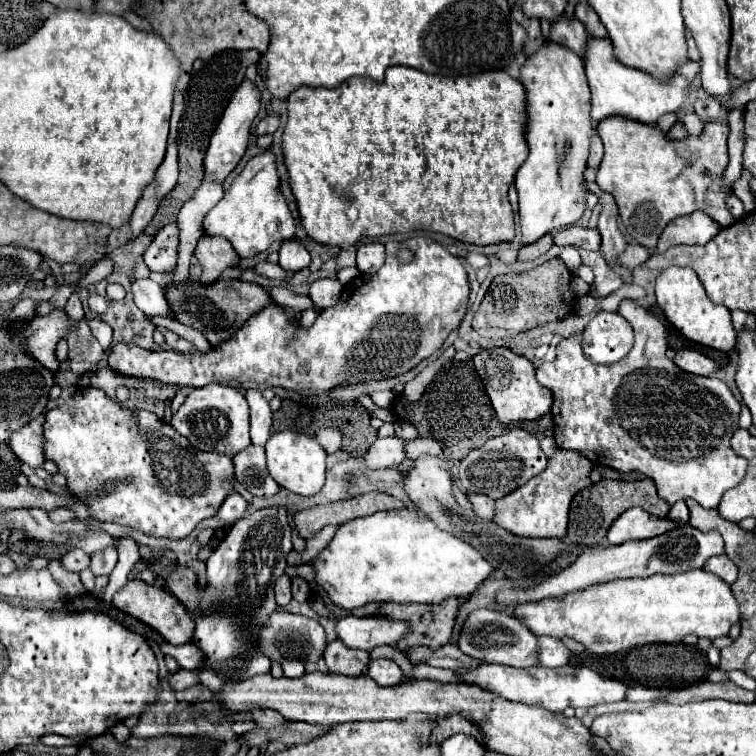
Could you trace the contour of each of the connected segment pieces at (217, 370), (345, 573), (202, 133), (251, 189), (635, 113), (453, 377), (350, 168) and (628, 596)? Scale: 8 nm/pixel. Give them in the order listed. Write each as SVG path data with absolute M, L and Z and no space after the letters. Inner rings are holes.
M413 237L401 243L389 241L385 249L387 249L387 259L383 267L375 273L359 275L353 283L345 285L341 301L335 303L333 307L323 309L309 329L289 319L285 309L273 303L263 307L259 313L251 315L247 323L239 329L239 333L211 347L207 353L191 355L191 353L177 353L177 351L147 351L133 343L117 343L111 347L111 353L107 357L109 369L125 377L151 379L151 381L157 381L163 385L175 385L175 387L205 387L207 383L213 383L213 381L219 381L219 383L253 381L257 385L297 391L303 397L319 395L321 391L331 391L343 385L357 385L363 381L403 375L411 371L415 365L419 365L423 359L439 351L447 335L459 327L467 311L469 285L467 285L467 273L461 261L431 239ZM401 249L411 251L413 261L401 263L397 259L397 253Z
M415 509L401 511L381 511L369 517L353 519L339 525L335 537L329 545L311 561L317 585L327 593L327 597L341 609L355 609L367 603L439 603L447 597L465 597L475 593L475 589L493 571L491 565L479 555L477 549L465 541L441 531L431 519L423 517Z
M251 49L251 51L223 51L223 53L217 53L211 61L207 61L203 65L201 71L197 71L193 77L191 77L191 83L187 87L187 93L185 93L185 113L179 121L179 131L177 131L177 143L179 143L179 181L175 185L175 189L163 197L155 217L151 219L151 223L145 227L145 233L147 235L155 235L161 227L165 227L169 221L175 221L181 205L185 201L189 201L195 193L195 189L201 185L201 179L203 179L203 155L207 151L207 145L209 145L209 139L213 135L225 111L225 107L229 105L235 89L243 83L245 79L245 71L247 71L247 65L251 63L257 63L261 57L259 51Z
M271 149L255 155L203 221L203 231L207 235L227 237L239 257L255 257L273 241L291 239L295 235L295 219L287 207L285 197L279 191L281 179L275 161L277 159Z
M589 35L583 61L585 61L591 95L593 95L591 119L595 121L601 121L609 115L623 115L623 117L645 121L651 125L651 123L657 123L661 115L679 111L689 95L689 81L683 75L675 75L667 83L661 83L645 71L631 69L619 63L613 55L613 47L609 39L597 39Z
M471 359L451 361L437 373L435 381L427 387L421 401L405 405L405 401L399 397L393 403L393 411L397 417L405 415L407 421L419 431L419 437L431 437L439 441L445 457L451 461L461 461L471 449L479 449L491 437L507 433L513 427L499 423Z
M389 67L385 73L383 83L375 83L373 79L347 79L339 87L333 89L321 89L321 87L299 87L291 93L287 99L289 105L289 121L283 133L283 153L285 153L285 165L289 169L291 189L295 193L301 223L307 231L307 235L323 245L331 247L351 247L363 237L379 237L379 235L391 235L391 233L407 233L415 229L423 231L435 231L449 235L453 239L459 239L463 243L471 245L493 245L503 241L513 241L515 237L515 221L513 221L513 209L507 199L509 185L515 179L517 169L527 159L527 143L525 143L525 89L523 85L513 79L505 71L487 71L477 75L457 75L457 77L443 77L443 75L429 75L423 71L417 71L413 67Z
M689 569L685 573L675 573L675 575L651 575L643 579L641 577L615 579L615 581L587 587L577 593L569 593L565 597L523 603L513 609L511 617L519 619L533 635L539 635L539 637L547 635L553 639L573 637L575 641L583 643L587 651L595 655L613 655L613 653L623 653L623 651L629 651L631 647L641 647L649 643L677 643L685 635L697 635L707 639L723 637L729 633L731 625L741 623L741 609L731 587L725 581L721 581L719 577L703 569Z

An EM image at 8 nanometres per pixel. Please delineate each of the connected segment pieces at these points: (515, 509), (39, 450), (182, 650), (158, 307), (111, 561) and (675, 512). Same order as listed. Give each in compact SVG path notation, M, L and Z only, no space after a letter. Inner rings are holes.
M557 449L555 455L549 459L549 465L543 473L529 479L523 487L509 493L507 497L497 501L495 509L495 523L503 529L521 535L521 537L559 537L563 539L567 533L567 517L571 499L591 487L589 473L593 463L577 451L563 451Z
M45 415L35 417L29 425L19 429L17 433L13 433L11 441L9 441L9 447L19 457L19 461L23 461L35 469L43 467L43 463L45 463L43 423L45 423Z
M163 643L161 645L161 651L165 653L165 655L171 655L177 663L179 663L179 667L183 667L183 669L199 669L199 667L203 667L203 651L197 647L197 645L191 645L191 643L185 643L185 645L171 645L171 643Z
M133 279L131 291L135 297L135 305L149 317L161 315L161 317L171 317L169 305L163 297L163 287L157 285L151 279Z
M111 547L111 549L105 549L105 551L99 551L95 555L91 555L91 565L89 569L93 571L93 575L109 575L113 571L113 565L117 563L117 551Z
M677 501L677 503L671 507L671 511L669 511L667 517L673 519L673 521L679 521L679 523L687 523L687 521L689 521L689 509L687 509L685 501Z

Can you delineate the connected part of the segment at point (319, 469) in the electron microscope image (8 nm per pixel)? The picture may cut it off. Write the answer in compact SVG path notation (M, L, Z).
M279 431L269 437L269 441L265 445L265 453L267 453L269 473L283 489L297 493L297 495L305 495L305 497L321 491L321 487L325 483L327 453L317 443L315 437L309 437L305 433L295 433L295 431Z

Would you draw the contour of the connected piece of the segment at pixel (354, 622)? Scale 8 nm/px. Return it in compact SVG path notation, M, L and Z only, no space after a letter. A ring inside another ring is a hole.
M343 617L337 621L337 637L353 649L371 651L379 645L395 645L407 635L409 625L403 621L389 621L381 617Z

